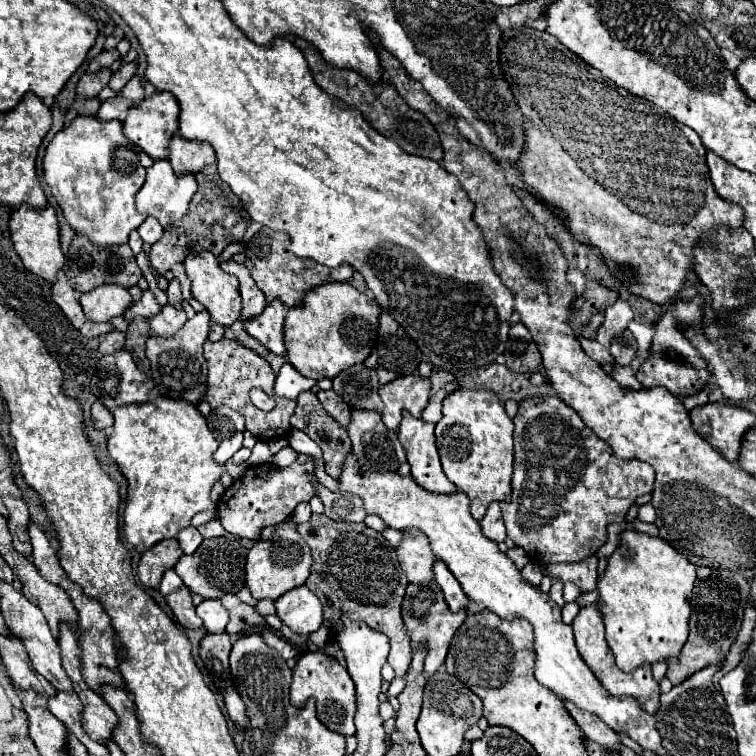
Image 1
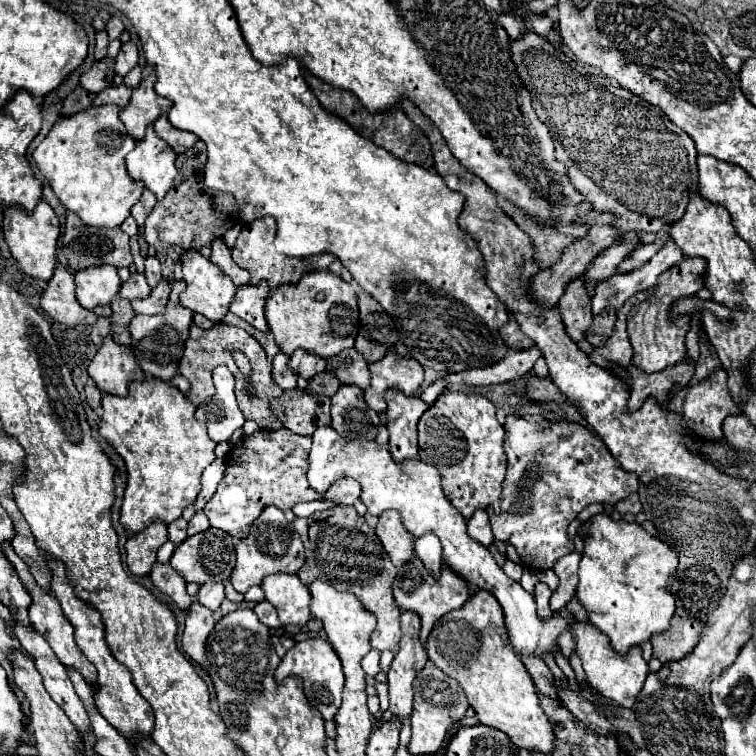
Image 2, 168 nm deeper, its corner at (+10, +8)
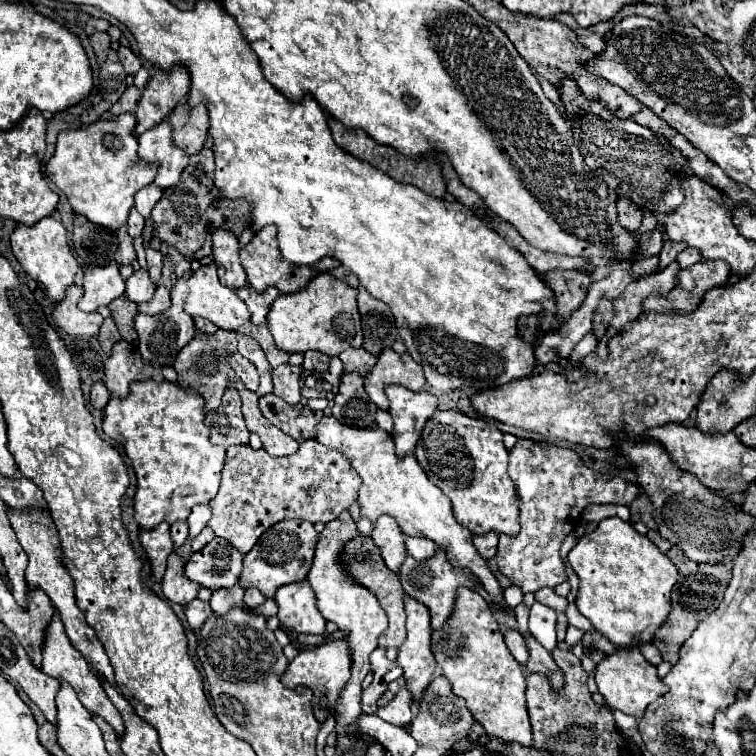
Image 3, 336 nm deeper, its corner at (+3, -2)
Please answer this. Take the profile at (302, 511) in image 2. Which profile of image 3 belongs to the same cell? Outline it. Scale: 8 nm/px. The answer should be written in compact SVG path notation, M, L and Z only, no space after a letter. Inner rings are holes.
M343 510L333 522L329 522L325 526L325 530L319 534L317 540L317 548L315 548L315 558L313 558L313 566L307 574L309 584L313 586L315 594L317 594L317 608L323 614L323 618L327 622L335 622L343 632L347 632L349 644L351 644L351 652L353 652L353 668L351 668L351 678L347 680L347 684L341 688L341 694L337 698L337 746L341 750L351 750L353 742L357 740L357 736L347 736L345 728L357 720L357 716L361 716L361 682L363 678L369 674L369 654L377 648L377 638L379 634L383 634L385 626L387 626L387 616L385 610L381 608L381 604L377 602L377 598L365 588L361 586L341 564L339 556L345 548L345 544L349 540L353 540L357 536L357 528L355 528L355 520L349 516L347 510Z

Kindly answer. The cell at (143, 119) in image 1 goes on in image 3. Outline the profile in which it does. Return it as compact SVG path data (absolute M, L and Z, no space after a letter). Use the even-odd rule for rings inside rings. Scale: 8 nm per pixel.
M177 64L169 72L157 70L147 82L141 100L137 102L135 134L139 136L163 122L173 112L173 108L187 96L189 86L191 78L185 66Z

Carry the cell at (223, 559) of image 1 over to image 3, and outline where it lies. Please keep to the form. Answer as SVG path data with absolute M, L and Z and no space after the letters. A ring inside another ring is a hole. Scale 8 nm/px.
M213 538L203 550L191 554L185 574L211 590L235 586L241 576L243 554L235 550L229 542L221 538Z

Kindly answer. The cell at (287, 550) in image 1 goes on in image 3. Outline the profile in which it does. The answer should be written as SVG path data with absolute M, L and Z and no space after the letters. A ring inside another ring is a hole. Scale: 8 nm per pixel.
M283 520L271 526L261 534L257 544L245 554L243 558L243 572L239 578L239 584L243 588L259 588L265 598L273 598L275 590L291 584L291 582L301 582L305 580L307 572L311 570L313 562L313 552L315 552L315 542L319 534L315 532L313 524L305 520Z

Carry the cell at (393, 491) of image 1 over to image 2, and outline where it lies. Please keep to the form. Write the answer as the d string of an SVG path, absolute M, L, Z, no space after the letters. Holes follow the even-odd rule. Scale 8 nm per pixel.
M332 426L318 428L312 434L312 440L314 444L310 450L308 482L316 492L324 494L334 480L352 476L362 486L360 500L366 504L370 514L380 516L384 510L398 510L412 536L418 538L426 532L436 534L444 548L444 562L452 568L452 572L458 574L472 592L486 590L494 594L500 602L504 610L510 644L514 646L516 654L538 656L540 660L544 660L544 656L554 658L554 654L558 652L558 636L568 628L568 622L564 618L554 616L540 618L536 612L534 594L526 592L520 586L520 582L508 578L504 570L496 564L492 552L468 536L466 520L450 504L442 488L442 476L436 466L420 460L406 460L406 464L396 464L386 446L380 446L376 442L342 440L342 436L338 436L338 432L334 432Z

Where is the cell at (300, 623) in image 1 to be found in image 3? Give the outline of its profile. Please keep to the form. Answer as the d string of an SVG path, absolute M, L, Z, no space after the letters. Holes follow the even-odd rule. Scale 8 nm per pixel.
M307 580L285 584L277 590L275 600L279 604L279 622L291 632L323 634L325 618L317 610L317 598Z

